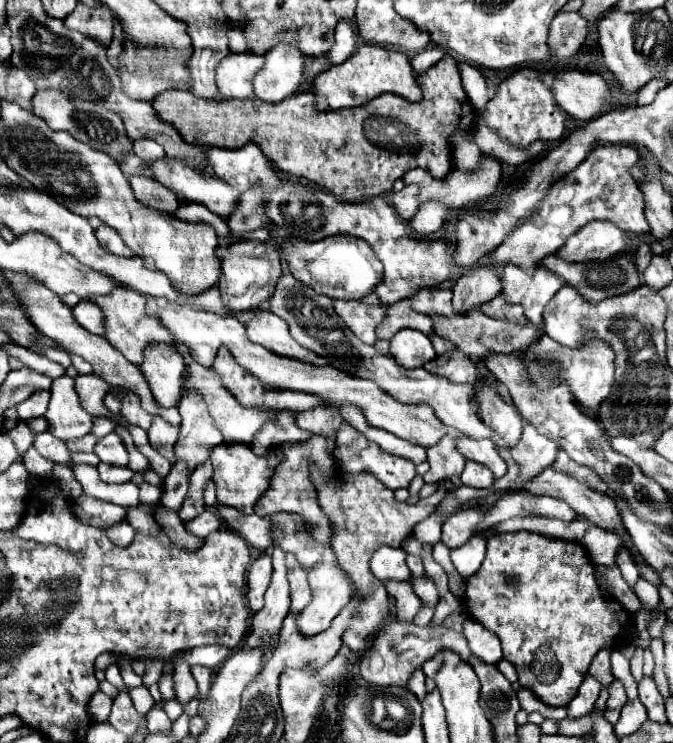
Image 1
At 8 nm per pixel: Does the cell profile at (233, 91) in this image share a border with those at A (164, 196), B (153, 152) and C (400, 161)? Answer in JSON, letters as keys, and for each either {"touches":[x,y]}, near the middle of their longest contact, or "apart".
{"A":"apart","B":"apart","C":{"touches":[236,99]}}

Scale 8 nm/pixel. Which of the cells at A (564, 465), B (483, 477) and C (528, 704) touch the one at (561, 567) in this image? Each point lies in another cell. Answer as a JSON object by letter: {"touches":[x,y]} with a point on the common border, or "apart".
{"A":"apart","B":"apart","C":{"touches":[530,690]}}

